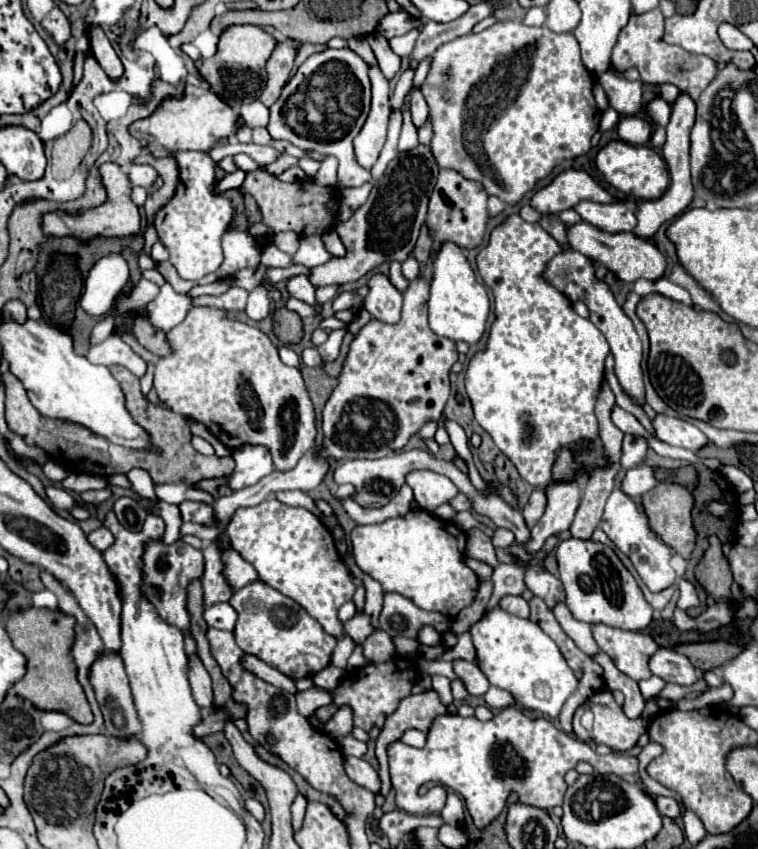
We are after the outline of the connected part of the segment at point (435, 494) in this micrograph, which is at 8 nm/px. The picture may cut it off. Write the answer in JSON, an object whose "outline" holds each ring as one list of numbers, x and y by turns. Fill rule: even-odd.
{"outline":[[411,471,407,475,407,485,411,485,415,501,423,511,433,511,459,493,451,479,435,471]]}

